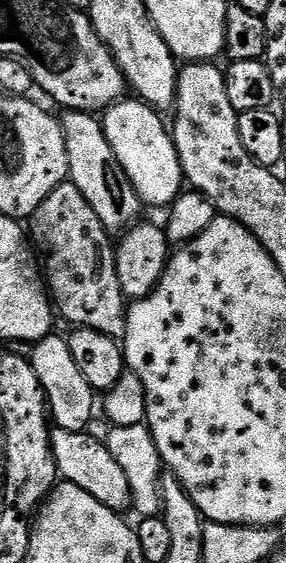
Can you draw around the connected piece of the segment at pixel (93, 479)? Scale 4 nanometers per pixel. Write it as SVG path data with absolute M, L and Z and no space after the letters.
M54 428L49 435L51 451L57 464L58 474L64 480L75 483L75 487L83 487L87 495L99 499L103 507L114 511L128 510L133 504L130 487L127 484L127 475L115 463L115 458L106 447L100 436L92 437L92 432L72 433L66 429Z

